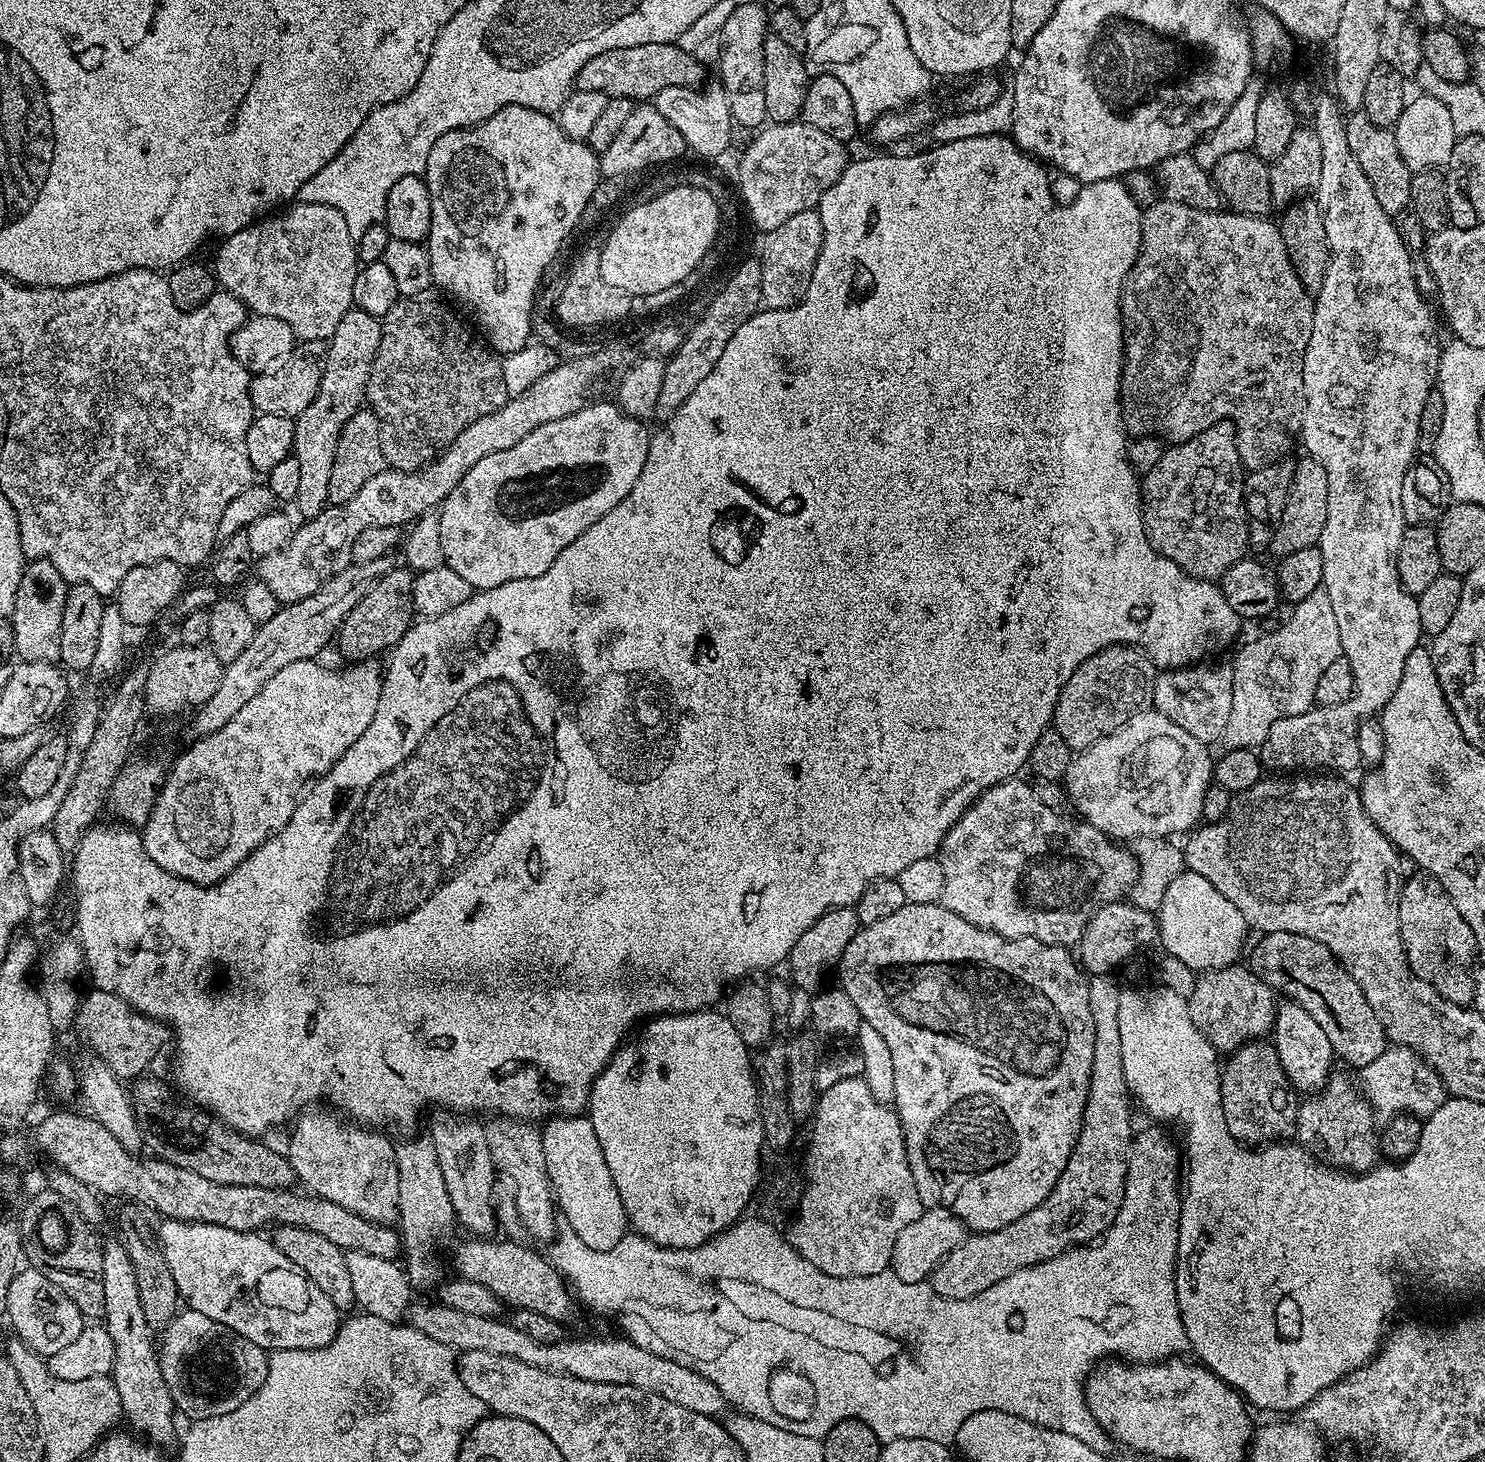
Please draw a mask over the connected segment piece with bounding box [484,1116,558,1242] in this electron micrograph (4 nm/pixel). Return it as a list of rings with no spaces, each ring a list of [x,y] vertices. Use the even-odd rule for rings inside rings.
[[[491,1117],[484,1124],[486,1146],[497,1171],[510,1180],[516,1212],[527,1232],[538,1240],[551,1241],[558,1228],[555,1197],[546,1170],[545,1150],[542,1148],[543,1133],[537,1125],[512,1117]]]

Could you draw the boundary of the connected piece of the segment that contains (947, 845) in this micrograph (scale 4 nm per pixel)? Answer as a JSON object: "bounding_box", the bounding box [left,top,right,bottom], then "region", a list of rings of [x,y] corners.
{"bounding_box":[938,779,1139,945],"region":[[[1020,779],[1003,780],[990,786],[964,811],[962,818],[958,818],[958,822],[954,822],[954,826],[950,826],[950,830],[944,835],[944,840],[940,844],[938,859],[942,862],[942,874],[946,874],[946,882],[942,882],[942,894],[939,903],[943,904],[946,910],[958,914],[958,918],[966,918],[974,926],[987,928],[988,931],[996,932],[999,936],[1006,936],[1009,940],[1029,936],[1035,940],[1041,940],[1043,944],[1079,945],[1084,927],[1088,925],[1088,917],[1092,915],[1093,911],[1102,904],[1110,904],[1129,895],[1132,884],[1139,876],[1139,864],[1133,853],[1123,843],[1113,840],[1102,830],[1084,823],[1079,818],[1071,820],[1070,817],[1063,816],[1063,811],[1038,802],[1035,787]]]}

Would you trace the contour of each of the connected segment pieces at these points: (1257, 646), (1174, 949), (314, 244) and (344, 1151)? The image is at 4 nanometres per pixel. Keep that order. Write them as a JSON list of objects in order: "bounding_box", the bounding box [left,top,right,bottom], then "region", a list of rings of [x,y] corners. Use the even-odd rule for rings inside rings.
[{"bounding_box":[1230,590,1342,722],"region":[[[1322,590],[1302,598],[1291,609],[1288,621],[1277,623],[1273,632],[1260,634],[1257,640],[1252,640],[1240,653],[1232,664],[1232,689],[1236,697],[1236,712],[1230,710],[1230,720],[1270,720],[1278,722],[1282,718],[1301,716],[1316,701],[1316,687],[1318,678],[1325,672],[1330,662],[1342,655],[1340,651],[1340,635],[1338,621],[1334,618],[1334,610],[1330,603],[1330,594]]]},{"bounding_box":[1156,870,1248,972],"region":[[[1183,870],[1173,878],[1172,882],[1170,882],[1168,888],[1166,888],[1166,892],[1164,894],[1164,898],[1161,902],[1161,906],[1159,910],[1156,912],[1157,917],[1157,937],[1160,946],[1163,946],[1162,949],[1167,955],[1178,958],[1180,962],[1186,963],[1186,966],[1190,966],[1190,968],[1194,972],[1201,971],[1212,971],[1218,968],[1224,968],[1229,966],[1229,964],[1233,963],[1238,957],[1236,957],[1246,938],[1246,931],[1248,931],[1248,925],[1245,922],[1245,919],[1242,916],[1242,912],[1238,910],[1236,906],[1228,898],[1223,898],[1222,894],[1218,893],[1218,890],[1211,886],[1210,882],[1206,880],[1200,874],[1194,874],[1193,872]]]},{"bounding_box":[214,204,358,342],"region":[[[293,204],[296,204],[293,208],[285,207],[252,223],[249,228],[237,228],[234,234],[223,237],[216,252],[214,275],[217,285],[243,302],[249,313],[282,318],[282,322],[286,322],[301,341],[327,342],[332,339],[334,330],[338,330],[342,314],[353,307],[354,278],[358,267],[356,240],[344,227],[338,210],[321,204]]]},{"bounding_box":[286,1106,400,1224],"region":[[[328,1106],[309,1107],[295,1117],[291,1128],[286,1155],[297,1181],[311,1195],[338,1202],[374,1224],[397,1223],[400,1179],[396,1144],[388,1141],[383,1131],[361,1126]]]}]

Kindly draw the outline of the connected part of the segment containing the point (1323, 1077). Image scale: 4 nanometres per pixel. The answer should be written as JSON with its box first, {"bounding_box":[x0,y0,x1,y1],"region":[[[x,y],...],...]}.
{"bounding_box":[1270,998,1334,1094],"region":[[[1284,998],[1277,1003],[1276,1017],[1272,1019],[1270,1042],[1275,1046],[1278,1062],[1286,1074],[1286,1078],[1300,1094],[1311,1094],[1320,1091],[1333,1071],[1334,1053],[1330,1046],[1330,1038],[1314,1022],[1307,1010],[1302,1010],[1298,1002]]]}

